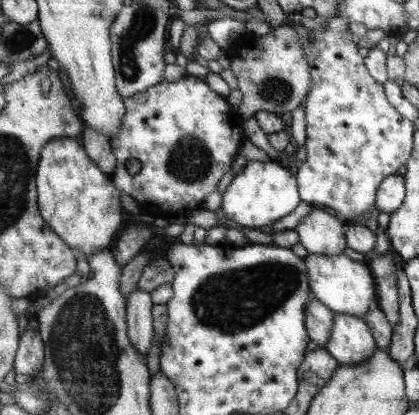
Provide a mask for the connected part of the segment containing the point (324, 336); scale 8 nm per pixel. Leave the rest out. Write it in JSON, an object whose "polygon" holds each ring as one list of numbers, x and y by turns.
{"polygon":[[314,298,310,299,309,306,305,308,305,329,309,340,316,342,316,348,326,348,333,332,333,313,325,304]]}

